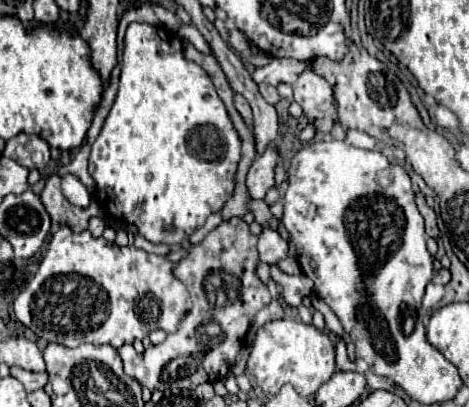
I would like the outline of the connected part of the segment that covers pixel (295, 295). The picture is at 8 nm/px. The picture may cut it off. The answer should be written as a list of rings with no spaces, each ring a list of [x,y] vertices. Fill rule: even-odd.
[[[272,265],[270,275],[282,287],[282,297],[290,307],[298,307],[306,295],[312,295],[312,289],[314,292],[313,281],[304,273],[298,277],[292,277],[292,275],[286,275],[284,271],[280,271],[276,265]]]

